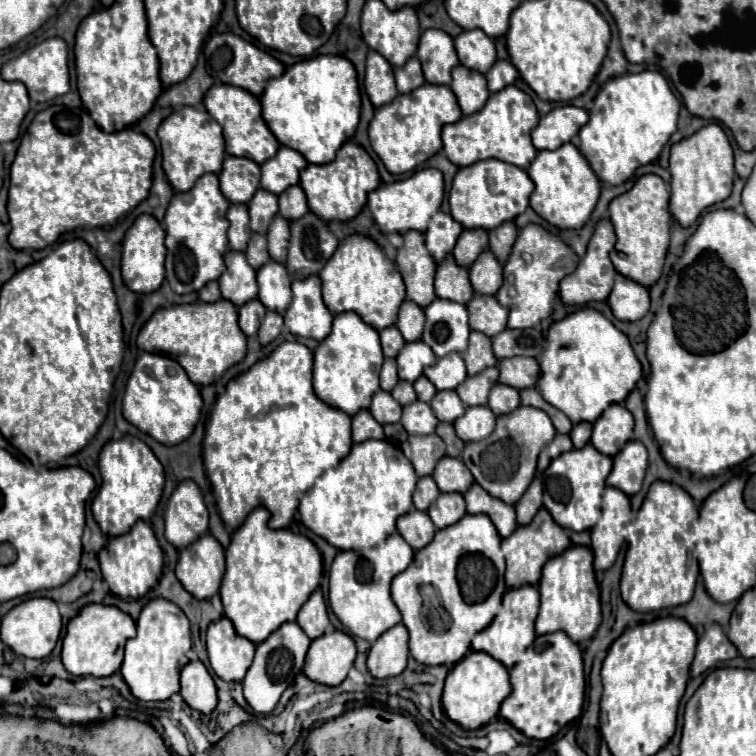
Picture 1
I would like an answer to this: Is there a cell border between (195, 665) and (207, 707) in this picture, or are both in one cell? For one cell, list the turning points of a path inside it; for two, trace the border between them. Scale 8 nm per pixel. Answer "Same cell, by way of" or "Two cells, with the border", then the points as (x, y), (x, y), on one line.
Same cell, by way of (201, 686)

